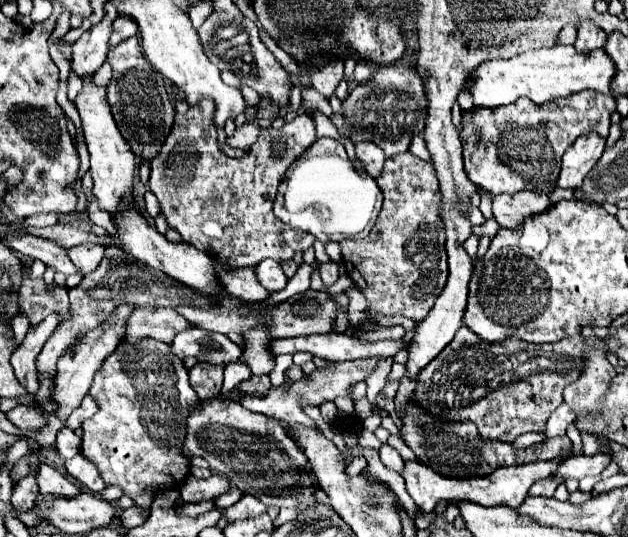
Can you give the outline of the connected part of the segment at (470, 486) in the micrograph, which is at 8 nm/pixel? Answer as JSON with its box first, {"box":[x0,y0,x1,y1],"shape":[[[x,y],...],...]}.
{"box":[400,451,568,513],"shape":[[[564,451],[556,459],[550,459],[550,461],[534,461],[534,463],[526,463],[526,465],[518,465],[518,467],[500,467],[488,477],[470,477],[470,479],[448,479],[448,477],[442,477],[436,471],[432,471],[428,465],[422,465],[416,461],[404,461],[404,471],[400,475],[406,481],[406,489],[408,489],[410,497],[426,513],[430,513],[440,501],[452,503],[458,499],[466,499],[466,501],[472,501],[472,503],[478,503],[484,507],[492,507],[496,503],[504,503],[508,507],[518,507],[528,497],[528,489],[532,487],[532,483],[552,475],[566,457],[568,457],[568,453]]]}

